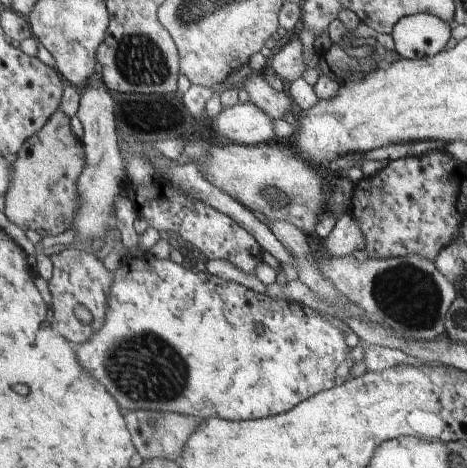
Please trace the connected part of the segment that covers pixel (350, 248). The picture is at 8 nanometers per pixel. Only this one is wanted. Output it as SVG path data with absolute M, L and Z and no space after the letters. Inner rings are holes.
M349 211L337 220L329 236L324 239L324 247L332 256L345 257L354 251L364 250L366 245L365 235Z

